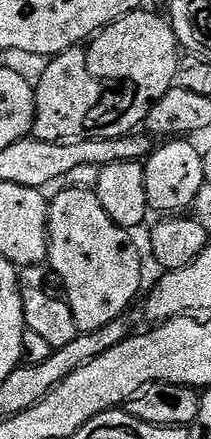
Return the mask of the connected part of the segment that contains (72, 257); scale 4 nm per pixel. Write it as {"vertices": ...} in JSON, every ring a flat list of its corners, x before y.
{"vertices":[[64,188,61,194,51,195,48,204,48,237,50,239,48,243,48,256,46,259,47,265,52,265,51,273,57,274,60,277,60,282,64,285,64,291,62,291,63,297,66,299,70,312,74,312,74,324,77,331,81,334,89,334,90,332,98,332,98,328,106,328,106,324,110,324,114,320,124,318,126,312,124,309,135,300,139,299,140,285,144,282,144,266,140,263,140,250,132,243,133,235,127,230,123,230,118,224,114,224,114,220,110,220,110,216,106,216,106,208,102,208,102,200,98,200,95,190,74,190,71,188]]}

